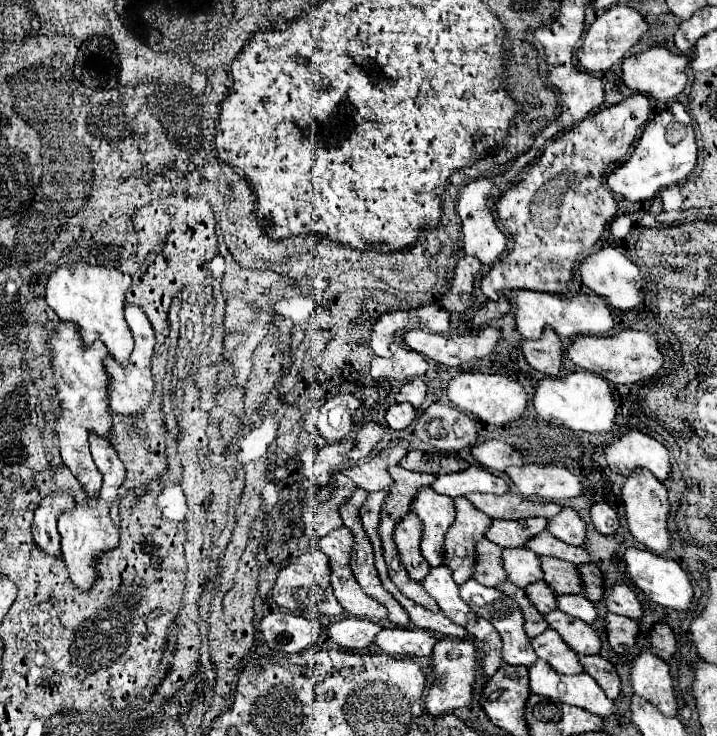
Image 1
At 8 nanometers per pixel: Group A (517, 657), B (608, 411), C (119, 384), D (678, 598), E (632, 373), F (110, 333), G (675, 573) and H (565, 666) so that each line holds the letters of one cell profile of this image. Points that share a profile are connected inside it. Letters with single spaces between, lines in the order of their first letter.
A
B
C
D G
E
F
H

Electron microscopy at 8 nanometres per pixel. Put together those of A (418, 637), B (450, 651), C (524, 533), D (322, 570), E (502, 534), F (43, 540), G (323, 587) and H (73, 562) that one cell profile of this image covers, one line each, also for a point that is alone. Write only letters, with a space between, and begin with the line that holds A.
A
B
C E
D G
F
H

